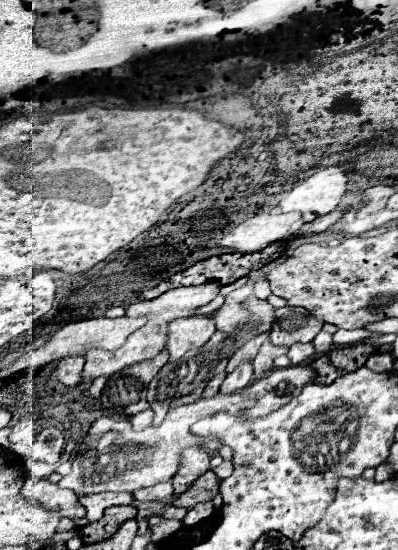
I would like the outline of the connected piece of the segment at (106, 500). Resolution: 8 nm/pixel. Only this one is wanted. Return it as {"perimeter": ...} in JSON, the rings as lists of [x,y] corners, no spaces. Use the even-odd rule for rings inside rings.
{"perimeter":[[[94,493],[94,495],[82,495],[78,497],[78,501],[86,509],[86,519],[98,521],[104,509],[114,505],[130,505],[134,499],[130,493]]]}

